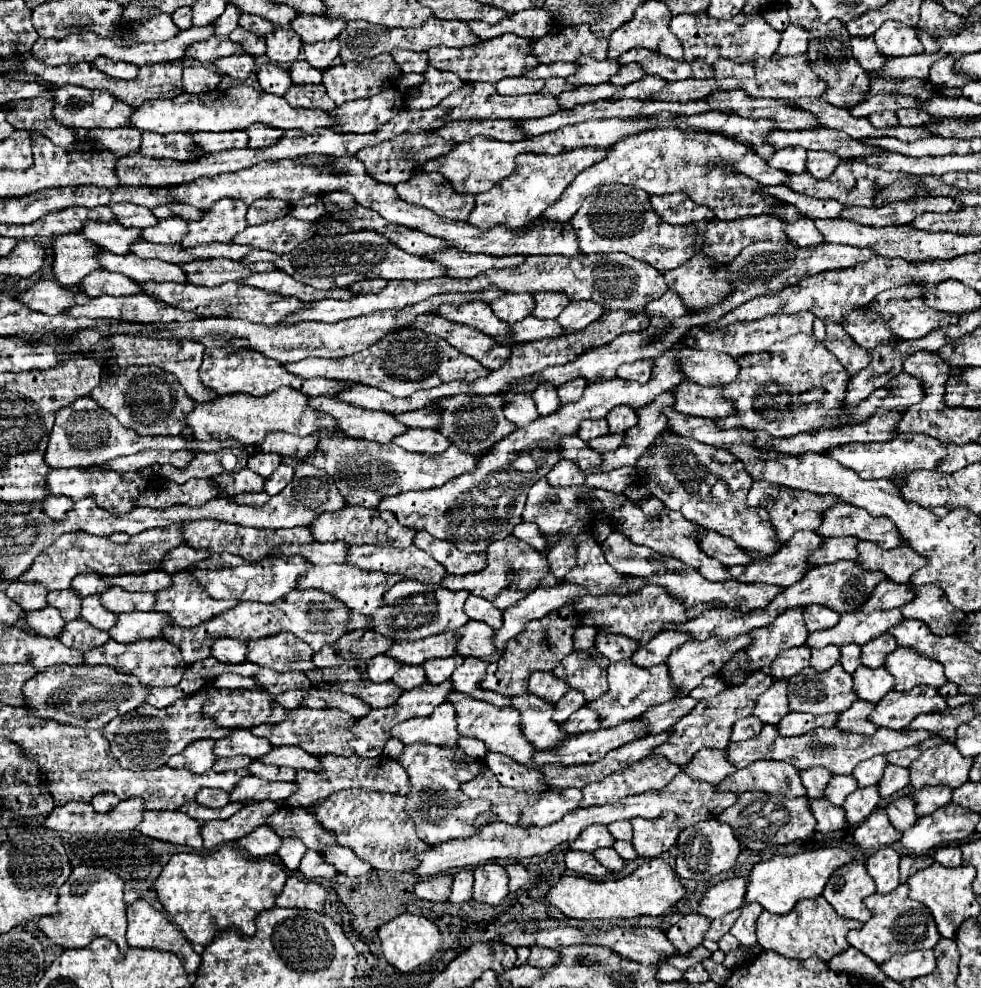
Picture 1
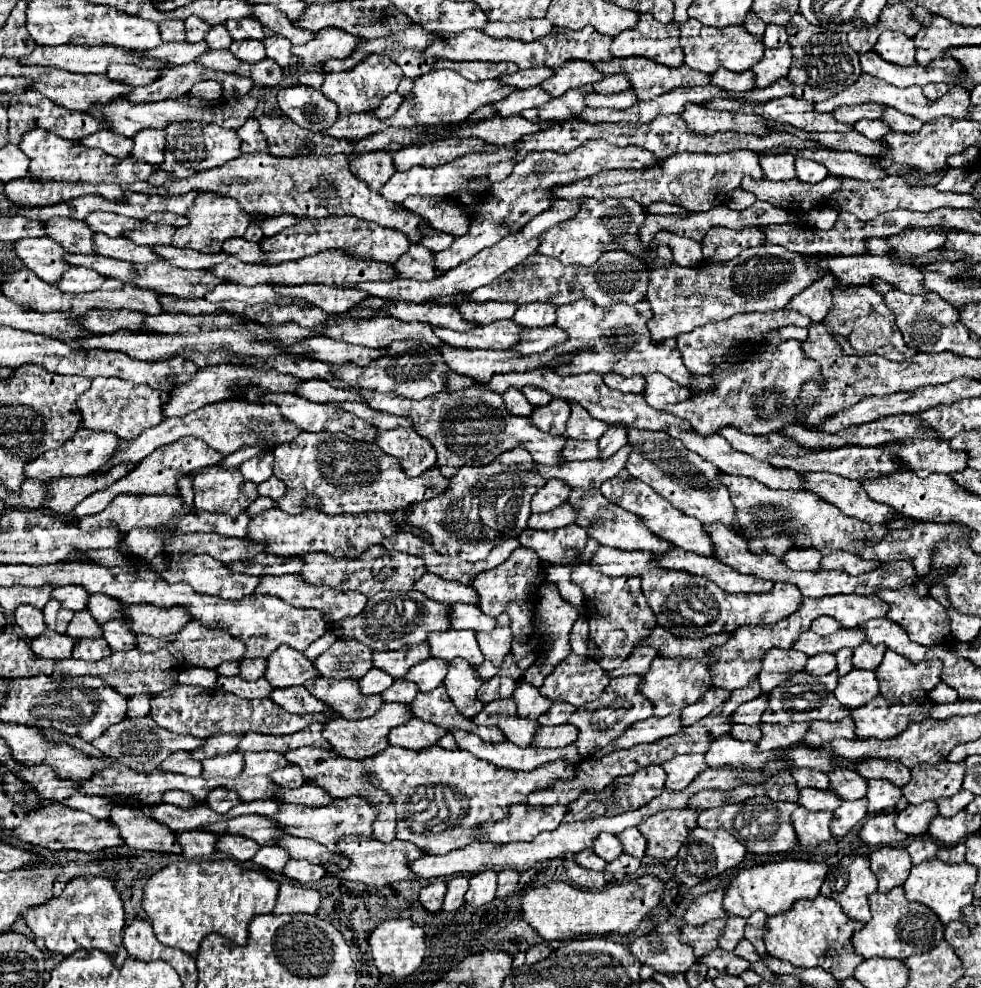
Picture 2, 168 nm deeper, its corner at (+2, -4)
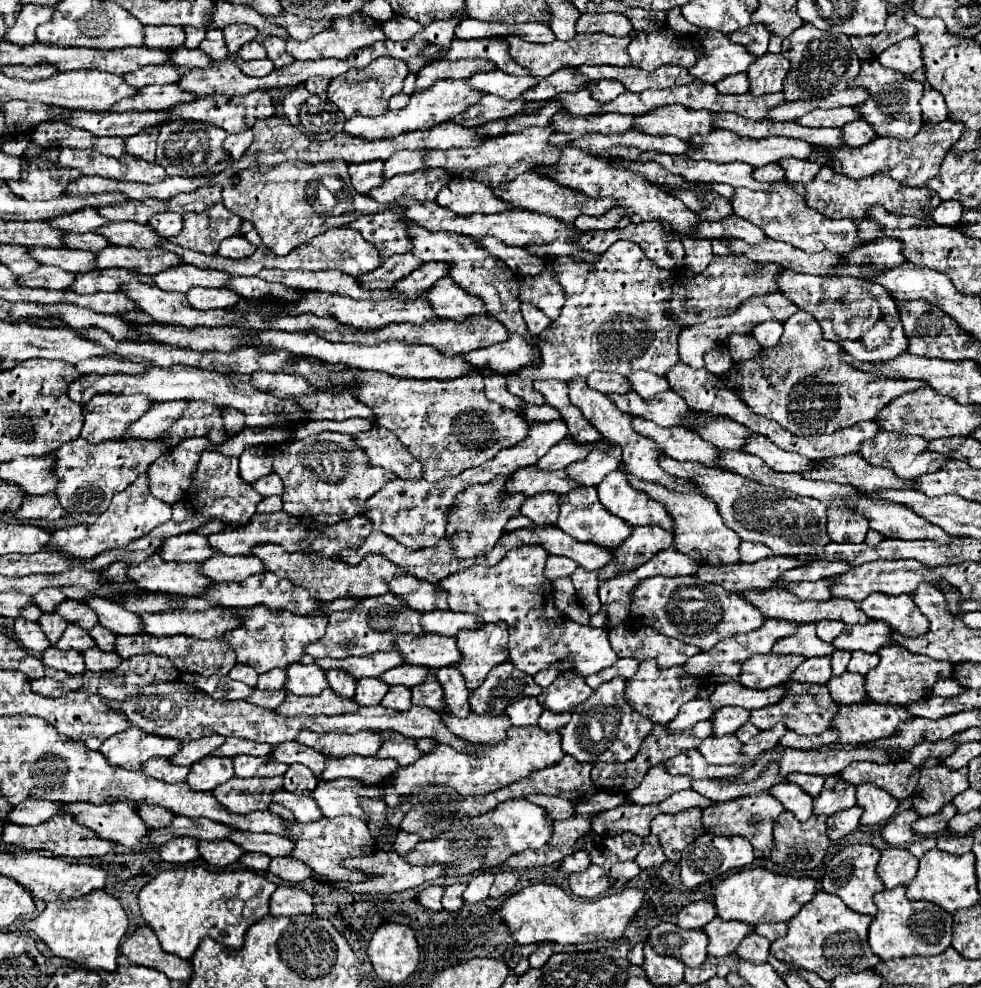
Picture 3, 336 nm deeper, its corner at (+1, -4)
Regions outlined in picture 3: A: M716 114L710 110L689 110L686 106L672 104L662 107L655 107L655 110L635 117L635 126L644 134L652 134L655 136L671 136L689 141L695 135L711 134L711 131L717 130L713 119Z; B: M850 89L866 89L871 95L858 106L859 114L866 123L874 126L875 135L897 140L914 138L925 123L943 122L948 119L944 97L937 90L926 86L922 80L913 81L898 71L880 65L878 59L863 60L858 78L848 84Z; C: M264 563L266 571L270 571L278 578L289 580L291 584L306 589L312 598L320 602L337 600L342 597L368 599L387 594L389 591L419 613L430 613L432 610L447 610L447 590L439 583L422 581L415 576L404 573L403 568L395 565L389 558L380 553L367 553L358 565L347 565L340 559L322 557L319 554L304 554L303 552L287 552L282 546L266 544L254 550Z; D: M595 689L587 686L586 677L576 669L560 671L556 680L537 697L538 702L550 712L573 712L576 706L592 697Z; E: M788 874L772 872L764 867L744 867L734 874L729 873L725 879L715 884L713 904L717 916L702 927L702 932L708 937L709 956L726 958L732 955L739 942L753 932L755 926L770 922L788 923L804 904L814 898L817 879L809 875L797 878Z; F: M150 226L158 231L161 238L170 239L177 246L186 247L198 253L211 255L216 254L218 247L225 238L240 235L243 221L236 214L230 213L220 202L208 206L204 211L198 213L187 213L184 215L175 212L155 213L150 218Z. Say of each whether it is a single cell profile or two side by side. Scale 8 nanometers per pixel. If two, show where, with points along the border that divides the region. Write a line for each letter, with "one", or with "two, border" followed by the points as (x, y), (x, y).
A: one
B: two, border (926, 87), (918, 102), (921, 118), (924, 123)
C: two, border (404, 573), (396, 574), (386, 584), (389, 590)
D: one
E: two, border (717, 915), (724, 920), (738, 920), (754, 926)
F: two, border (183, 215), (181, 229), (175, 235), (168, 238)

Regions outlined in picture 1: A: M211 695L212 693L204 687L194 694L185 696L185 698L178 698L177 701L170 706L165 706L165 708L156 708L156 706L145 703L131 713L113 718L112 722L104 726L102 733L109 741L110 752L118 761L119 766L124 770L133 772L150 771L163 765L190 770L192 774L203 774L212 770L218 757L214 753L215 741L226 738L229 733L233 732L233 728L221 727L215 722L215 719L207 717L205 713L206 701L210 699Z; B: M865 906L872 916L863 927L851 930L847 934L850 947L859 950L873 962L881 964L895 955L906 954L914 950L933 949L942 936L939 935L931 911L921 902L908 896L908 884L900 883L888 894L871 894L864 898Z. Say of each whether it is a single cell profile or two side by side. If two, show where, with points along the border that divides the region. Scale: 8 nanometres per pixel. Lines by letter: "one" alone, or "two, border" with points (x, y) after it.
A: two, border (216, 740), (211, 737), (195, 739), (183, 749), (171, 755), (166, 760), (166, 764)
B: one

